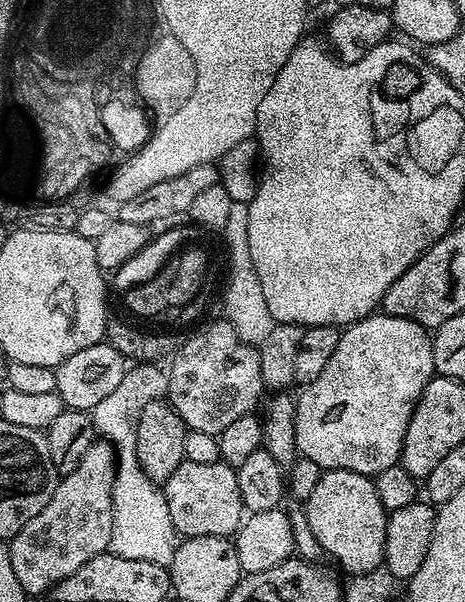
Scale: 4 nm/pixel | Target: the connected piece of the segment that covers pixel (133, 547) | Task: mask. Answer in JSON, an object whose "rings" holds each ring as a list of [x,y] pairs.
{"rings":[[[117,392],[108,394],[90,411],[95,431],[104,441],[114,445],[118,456],[113,484],[113,532],[110,551],[121,558],[141,558],[141,562],[170,565],[177,547],[177,533],[173,518],[169,518],[167,495],[156,481],[150,480],[137,462],[137,422],[141,410],[149,402],[117,402]]]}

